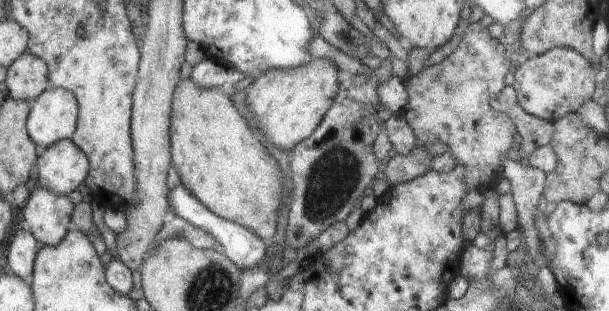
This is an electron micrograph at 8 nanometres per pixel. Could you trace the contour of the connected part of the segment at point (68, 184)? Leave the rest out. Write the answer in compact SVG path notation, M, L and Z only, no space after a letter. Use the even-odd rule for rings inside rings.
M63 139L40 151L36 160L39 187L67 195L79 188L89 172L87 155L71 139Z

